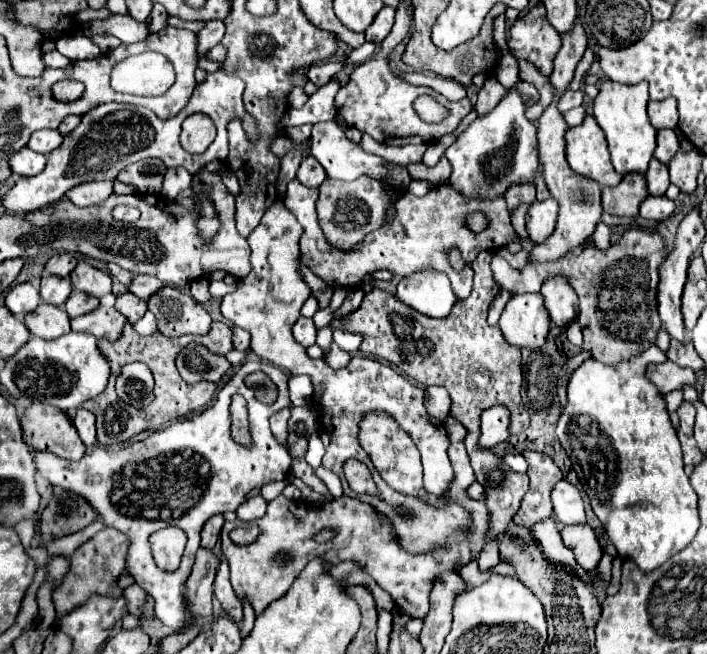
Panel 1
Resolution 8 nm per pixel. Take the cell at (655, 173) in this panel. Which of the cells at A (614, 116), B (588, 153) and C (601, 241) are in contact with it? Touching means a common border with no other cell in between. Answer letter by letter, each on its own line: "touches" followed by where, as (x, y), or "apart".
A: touches (648, 165)
B: apart
C: apart

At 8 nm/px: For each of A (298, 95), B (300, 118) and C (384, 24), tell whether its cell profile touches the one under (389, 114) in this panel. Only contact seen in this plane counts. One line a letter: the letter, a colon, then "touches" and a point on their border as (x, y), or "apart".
A: apart
B: touches (334, 100)
C: touches (391, 28)

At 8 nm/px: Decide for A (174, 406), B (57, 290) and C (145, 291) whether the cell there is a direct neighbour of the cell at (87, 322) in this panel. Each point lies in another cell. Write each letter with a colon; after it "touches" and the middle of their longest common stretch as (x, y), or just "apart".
A: touches (119, 336)
B: apart
C: apart

